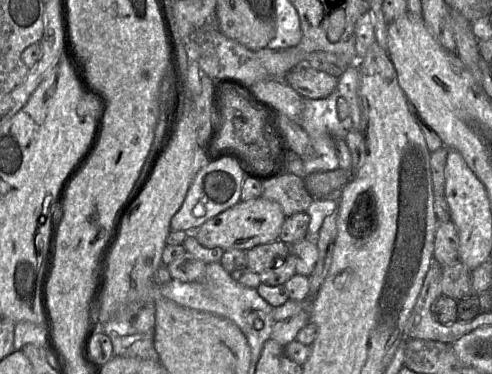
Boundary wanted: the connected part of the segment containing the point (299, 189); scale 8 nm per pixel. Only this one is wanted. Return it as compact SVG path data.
M289 173L262 182L261 197L279 204L286 217L306 212L313 201L304 180Z

